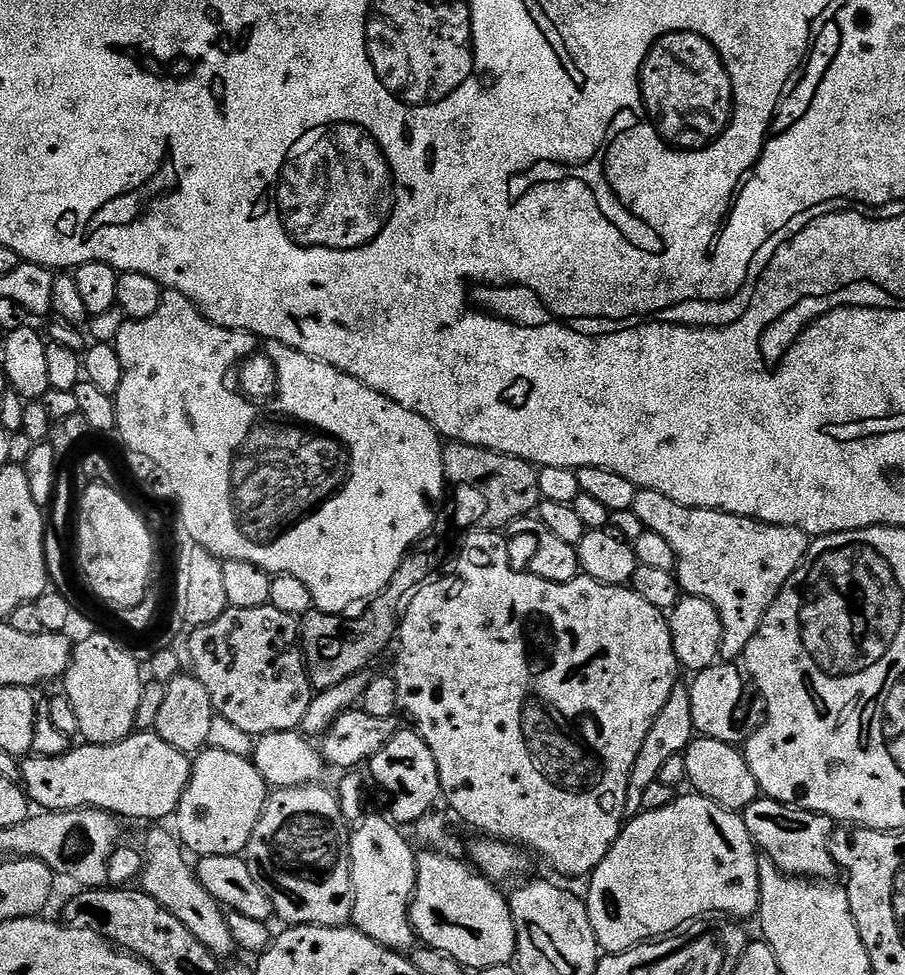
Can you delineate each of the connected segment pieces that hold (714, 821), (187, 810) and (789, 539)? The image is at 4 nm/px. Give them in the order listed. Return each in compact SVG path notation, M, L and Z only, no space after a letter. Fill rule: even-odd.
M699 794L691 795L677 795L661 809L631 817L620 829L620 837L604 861L591 872L586 903L590 926L594 926L596 940L605 953L625 952L653 938L663 938L709 914L741 918L759 913L760 860L743 815L726 810Z
M205 747L195 757L192 777L174 813L181 845L196 858L241 855L258 826L269 795L270 785L249 757Z
M653 488L637 491L631 512L642 518L647 531L662 534L662 538L674 546L675 574L681 593L706 598L706 602L718 610L724 631L720 660L739 661L746 646L750 646L750 638L754 638L762 618L766 618L766 610L770 610L782 586L786 586L804 560L810 537L797 528L764 524L749 516L682 506Z

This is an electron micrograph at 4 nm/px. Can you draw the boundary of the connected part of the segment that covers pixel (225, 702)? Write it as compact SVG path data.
M266 603L262 606L254 606L250 610L238 610L237 608L228 607L221 616L214 618L214 622L210 622L201 628L191 629L188 636L190 662L192 663L190 672L191 675L198 678L198 682L202 682L202 686L206 686L206 694L210 694L210 702L217 716L226 718L226 722L234 722L234 726L238 726L238 730L246 730L246 734L250 734L253 738L274 734L275 732L295 732L303 725L306 718L306 710L310 710L314 689L308 677L308 666L304 658L300 626L301 621L297 617L290 614L282 614L282 610L274 610L272 604Z

